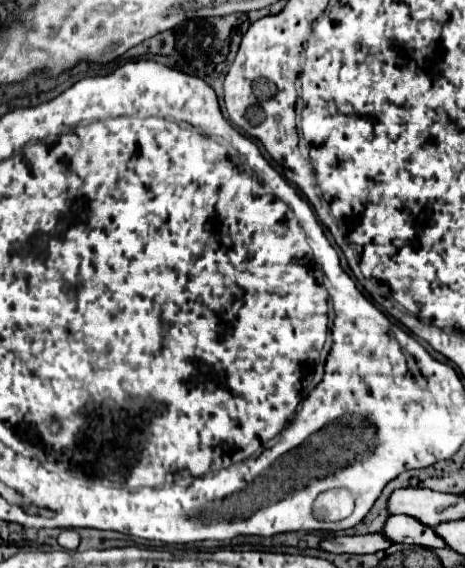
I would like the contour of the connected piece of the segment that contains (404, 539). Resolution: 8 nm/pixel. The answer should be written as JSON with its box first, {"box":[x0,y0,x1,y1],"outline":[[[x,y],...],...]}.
{"box":[383,515,445,549],"outline":[[[393,515],[387,519],[383,533],[393,543],[409,543],[409,545],[421,545],[427,549],[439,549],[445,547],[445,541],[423,523],[417,523],[417,519],[409,519],[407,515]]]}

